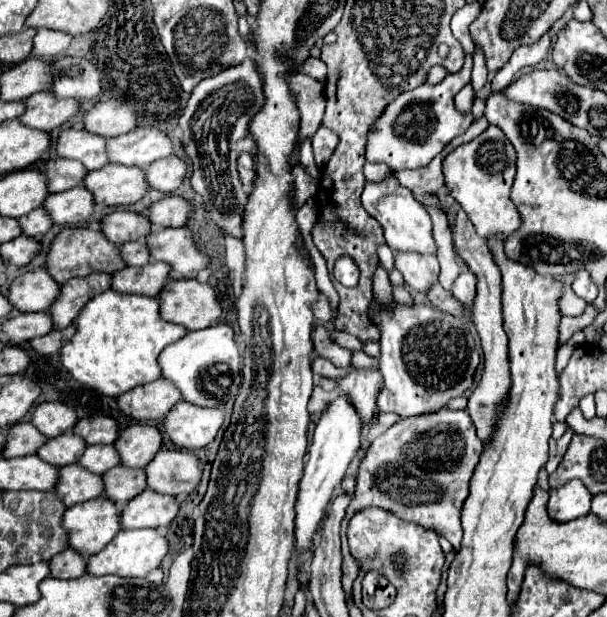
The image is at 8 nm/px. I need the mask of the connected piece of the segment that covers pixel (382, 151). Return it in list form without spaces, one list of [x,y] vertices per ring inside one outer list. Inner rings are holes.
[[[466,55],[462,71],[454,75],[446,75],[442,83],[416,87],[408,93],[402,93],[394,103],[386,107],[380,119],[374,123],[368,145],[366,145],[366,161],[370,163],[386,163],[392,171],[398,169],[418,169],[428,165],[454,137],[462,135],[470,123],[474,121],[472,111],[460,113],[454,107],[454,95],[470,81],[472,71],[472,57]]]

